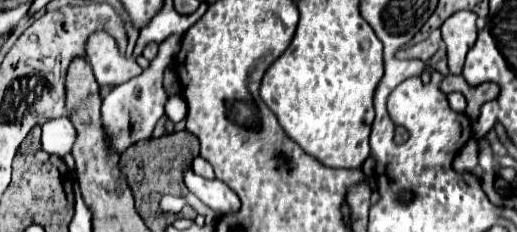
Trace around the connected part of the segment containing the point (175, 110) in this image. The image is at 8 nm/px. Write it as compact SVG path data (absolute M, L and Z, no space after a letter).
M170 96L166 100L166 114L170 116L172 122L182 120L186 116L186 100L182 96L180 98L178 96Z

